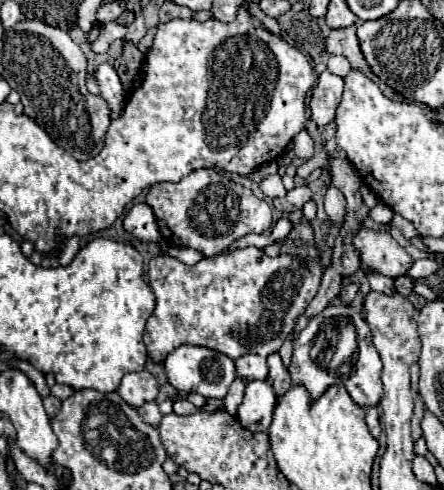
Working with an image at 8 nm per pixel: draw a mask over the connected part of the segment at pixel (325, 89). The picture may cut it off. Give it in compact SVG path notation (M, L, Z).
M323 71L317 79L317 85L313 87L311 95L311 119L319 125L325 127L329 121L335 119L335 111L341 103L343 95L343 79L337 75L331 75L329 71Z

